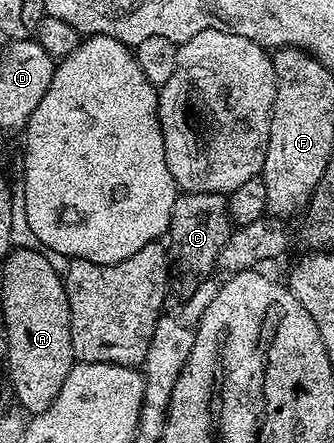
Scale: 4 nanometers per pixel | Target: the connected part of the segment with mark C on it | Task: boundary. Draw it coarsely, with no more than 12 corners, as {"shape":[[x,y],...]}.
{"shape":[[179,192],[168,252],[182,295],[215,272],[227,198]]}

